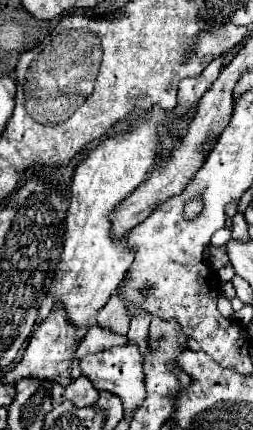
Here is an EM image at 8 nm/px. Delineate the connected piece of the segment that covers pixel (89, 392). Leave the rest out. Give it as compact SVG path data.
M86 376L74 378L68 386L60 386L58 382L54 382L52 386L54 386L52 400L56 404L60 404L64 400L72 400L78 408L84 408L84 406L94 406L98 400L98 390L94 390L90 378L86 378Z

